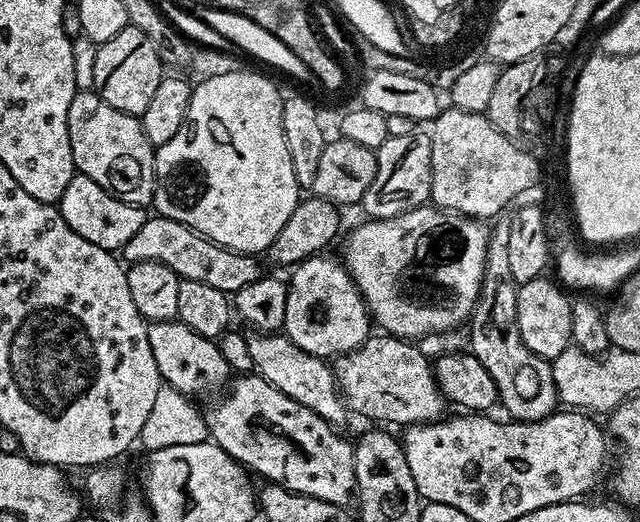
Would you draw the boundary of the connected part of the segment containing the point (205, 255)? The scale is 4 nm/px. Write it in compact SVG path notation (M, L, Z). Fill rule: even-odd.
M152 215L145 219L142 228L134 234L134 239L130 239L130 243L124 245L122 257L128 263L161 261L166 263L166 267L170 267L170 271L174 271L181 279L195 279L198 283L218 287L218 291L229 295L242 291L242 287L254 283L262 275L259 256L236 253L174 219L159 215Z

